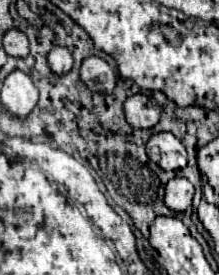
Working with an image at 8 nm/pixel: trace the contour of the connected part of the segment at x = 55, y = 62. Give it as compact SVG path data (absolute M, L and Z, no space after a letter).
M59 45L53 47L53 49L49 51L47 59L49 59L49 67L51 67L53 73L57 73L57 75L69 73L71 67L73 67L73 57L71 57L71 53L69 53L67 47L59 47Z

